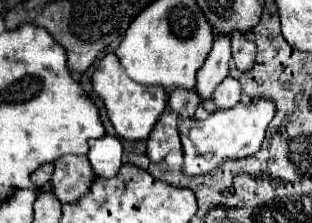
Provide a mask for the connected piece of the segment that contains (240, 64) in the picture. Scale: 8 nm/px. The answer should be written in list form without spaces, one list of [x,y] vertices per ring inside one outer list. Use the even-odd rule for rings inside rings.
[[[231,34],[233,60],[239,70],[249,70],[255,62],[255,42],[247,38],[247,34]]]

